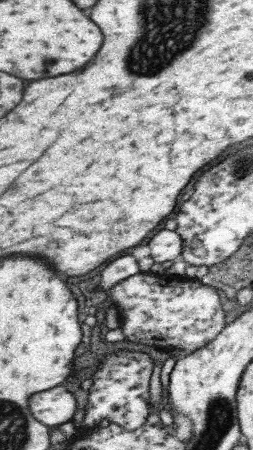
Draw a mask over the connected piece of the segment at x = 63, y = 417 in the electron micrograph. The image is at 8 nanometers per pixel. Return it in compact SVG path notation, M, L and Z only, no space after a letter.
M62 385L46 393L34 395L34 399L30 401L30 407L32 407L34 416L42 420L43 424L50 427L63 426L74 419L78 411L78 401L76 401L76 395Z

